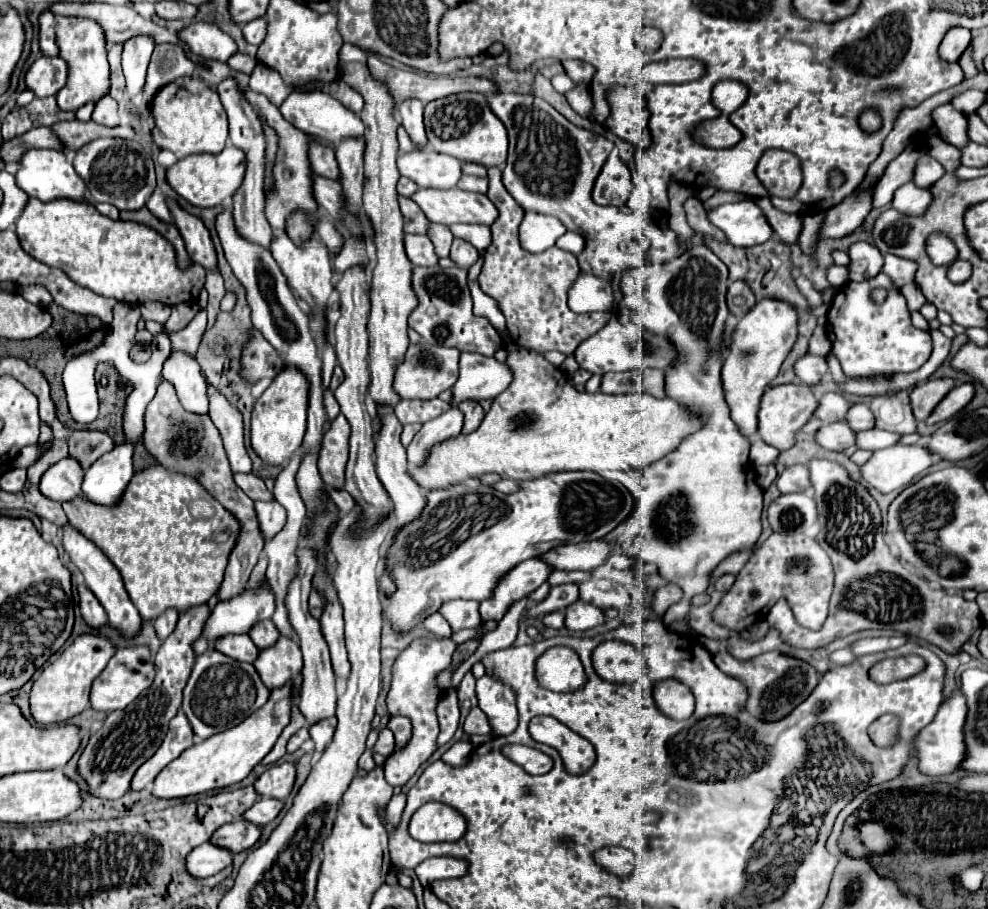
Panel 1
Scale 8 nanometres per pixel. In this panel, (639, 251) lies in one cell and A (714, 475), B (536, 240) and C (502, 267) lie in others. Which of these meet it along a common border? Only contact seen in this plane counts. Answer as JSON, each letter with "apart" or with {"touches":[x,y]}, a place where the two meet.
{"A":{"touches":[686,251]},"B":{"touches":[551,215]},"C":{"touches":[510,193]}}

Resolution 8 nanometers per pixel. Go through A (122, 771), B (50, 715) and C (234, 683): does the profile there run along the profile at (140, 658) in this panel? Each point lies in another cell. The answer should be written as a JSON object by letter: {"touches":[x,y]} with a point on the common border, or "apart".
{"A":{"touches":[141,692]},"B":{"touches":[97,676]},"C":"apart"}

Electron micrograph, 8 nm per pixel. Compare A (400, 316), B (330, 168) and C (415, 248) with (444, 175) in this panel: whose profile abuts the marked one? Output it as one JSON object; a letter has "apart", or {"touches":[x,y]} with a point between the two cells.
{"A":{"touches":[396,165]},"B":"apart","C":"apart"}

